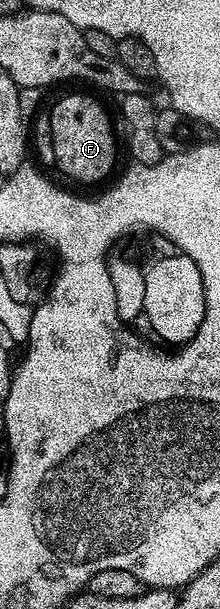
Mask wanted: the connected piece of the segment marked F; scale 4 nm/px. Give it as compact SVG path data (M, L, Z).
M67 93L52 107L51 153L60 171L83 185L103 181L111 172L116 172L115 129L97 98L87 93Z

